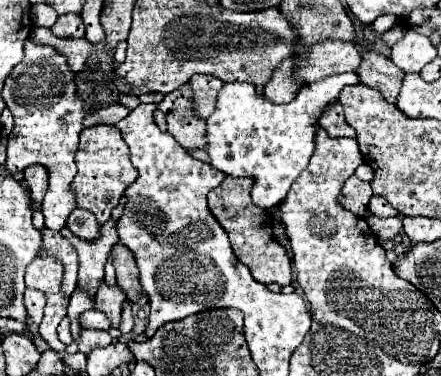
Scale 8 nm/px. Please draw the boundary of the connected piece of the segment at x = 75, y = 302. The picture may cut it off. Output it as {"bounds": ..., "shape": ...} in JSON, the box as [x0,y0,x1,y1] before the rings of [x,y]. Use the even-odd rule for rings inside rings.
{"bounds":[66,287,94,353],"shape":[[[80,287],[74,289],[74,293],[70,297],[70,305],[68,305],[68,319],[72,323],[70,329],[72,329],[72,339],[74,341],[72,341],[72,345],[66,347],[68,353],[76,353],[78,351],[78,345],[76,345],[78,335],[80,335],[80,321],[78,321],[78,317],[84,311],[90,311],[90,309],[94,309],[94,297],[92,295],[84,295],[84,291],[80,291]]]}

